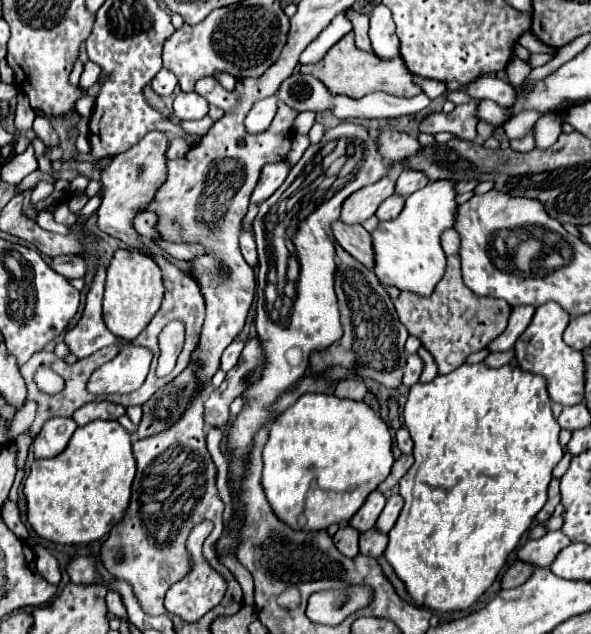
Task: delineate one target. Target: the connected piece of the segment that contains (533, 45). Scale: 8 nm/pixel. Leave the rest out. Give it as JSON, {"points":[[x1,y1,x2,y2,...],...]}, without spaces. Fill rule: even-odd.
{"points":[[530,30,528,32,524,32,522,36,520,36,520,40,518,40,526,50,530,50,530,52,550,52,552,48,550,46,546,46,546,44,542,44]]}

